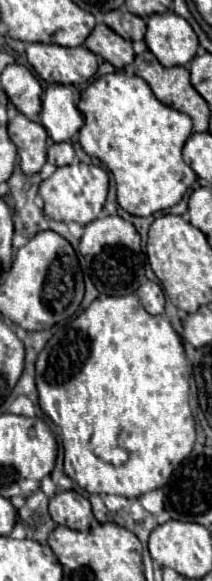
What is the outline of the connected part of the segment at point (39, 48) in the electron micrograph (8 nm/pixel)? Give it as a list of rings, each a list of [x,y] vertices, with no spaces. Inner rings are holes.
[[[27,44],[27,60],[35,72],[49,84],[85,84],[97,72],[97,56],[85,46],[65,48],[59,44]]]

